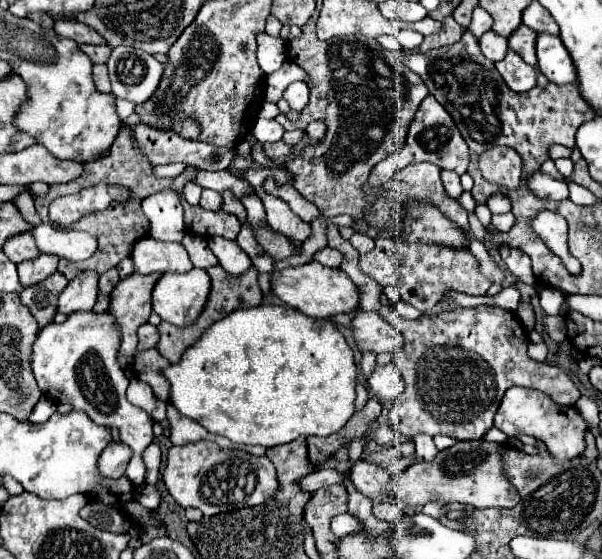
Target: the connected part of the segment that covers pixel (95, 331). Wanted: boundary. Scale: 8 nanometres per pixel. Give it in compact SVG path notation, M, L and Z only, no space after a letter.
M78 312L70 314L66 322L40 328L32 346L32 372L40 390L52 396L56 402L66 402L76 410L86 412L96 424L116 428L120 440L132 448L132 460L126 468L126 476L136 484L144 484L144 462L142 452L152 442L152 420L150 416L126 400L128 378L118 366L118 330L114 330L114 318L108 312Z

